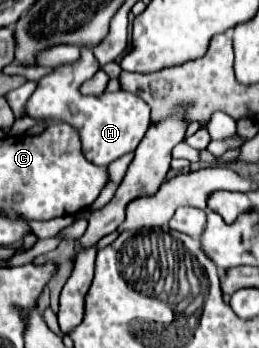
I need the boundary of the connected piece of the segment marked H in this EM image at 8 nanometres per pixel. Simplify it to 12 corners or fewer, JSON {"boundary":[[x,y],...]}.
{"boundary":[[93,51],[37,81],[27,115],[75,125],[85,159],[137,149],[151,109],[133,93],[81,95]]}

